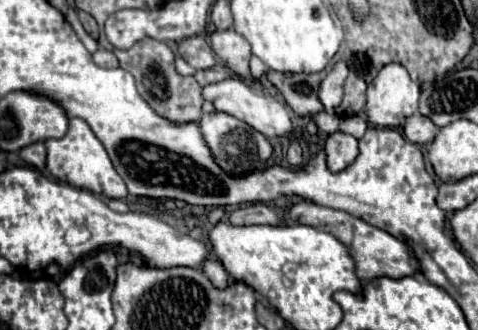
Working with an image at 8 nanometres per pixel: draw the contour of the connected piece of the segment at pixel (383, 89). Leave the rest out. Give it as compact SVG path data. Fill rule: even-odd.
M401 63L385 65L367 87L367 105L365 105L367 121L375 127L399 127L401 119L405 119L417 111L419 93L421 93L419 83L415 83L409 77L407 69Z

